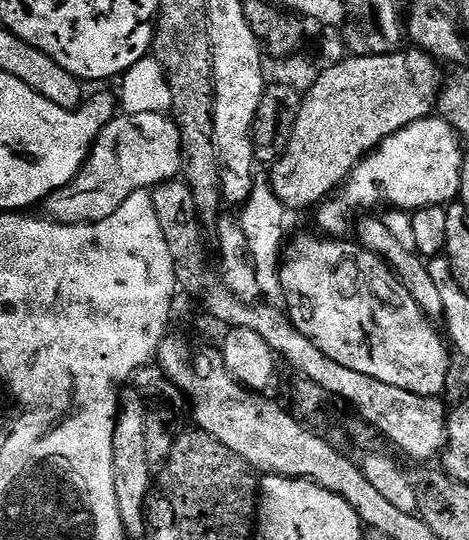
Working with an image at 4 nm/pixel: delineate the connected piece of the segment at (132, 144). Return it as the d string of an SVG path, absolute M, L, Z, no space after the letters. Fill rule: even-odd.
M123 113L112 119L112 122L97 135L97 139L91 145L91 154L87 156L87 162L76 177L65 187L47 196L46 216L61 225L97 223L101 219L109 219L109 215L113 215L113 211L117 211L117 207L121 207L121 203L125 203L129 195L142 189L154 190L156 185L176 180L182 172L181 135L174 120L161 113L142 113L141 115Z

